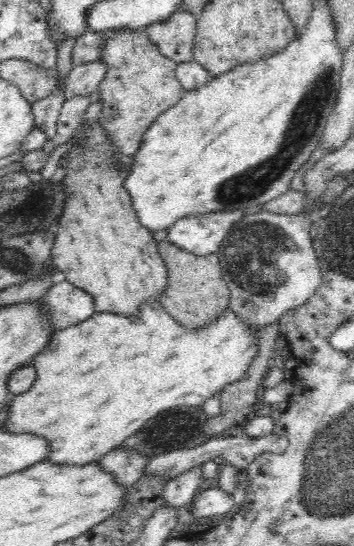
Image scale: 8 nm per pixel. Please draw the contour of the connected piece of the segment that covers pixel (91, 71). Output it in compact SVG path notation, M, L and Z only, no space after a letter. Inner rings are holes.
M101 59L82 63L82 65L73 65L63 85L65 99L80 97L80 95L89 96L94 93L104 79L106 70L107 65Z

